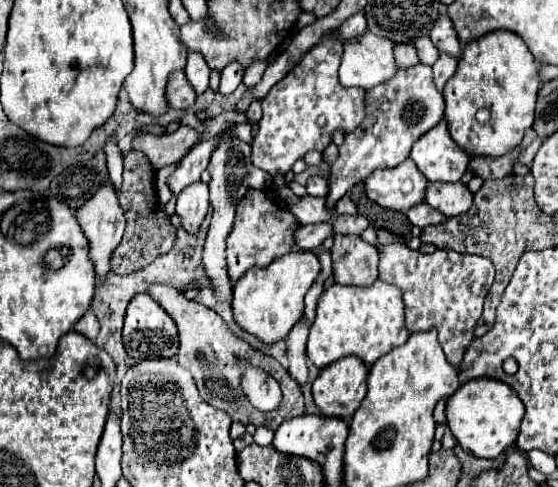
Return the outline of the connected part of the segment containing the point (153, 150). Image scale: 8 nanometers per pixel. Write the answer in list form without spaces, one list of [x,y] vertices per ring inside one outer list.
[[[181,126],[177,132],[173,134],[165,134],[165,136],[153,136],[149,132],[139,132],[133,138],[133,150],[143,152],[151,166],[155,170],[169,166],[177,160],[181,160],[189,148],[193,148],[199,142],[199,134],[193,128]]]

